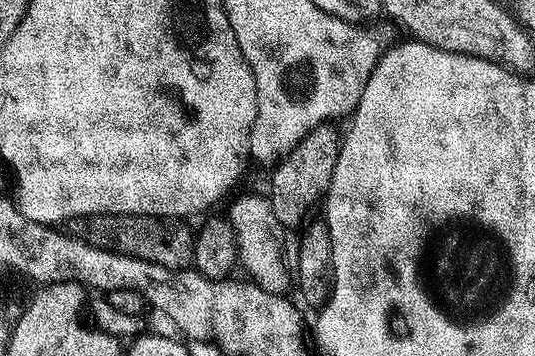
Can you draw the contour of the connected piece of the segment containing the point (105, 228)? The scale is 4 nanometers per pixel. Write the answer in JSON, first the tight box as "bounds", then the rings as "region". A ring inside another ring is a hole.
{"bounds":[82,213,195,269],"region":[[[96,213],[86,218],[82,236],[99,249],[113,249],[137,259],[145,259],[166,269],[185,269],[195,259],[195,233],[190,224],[179,219],[165,217],[142,217],[120,213]]]}

